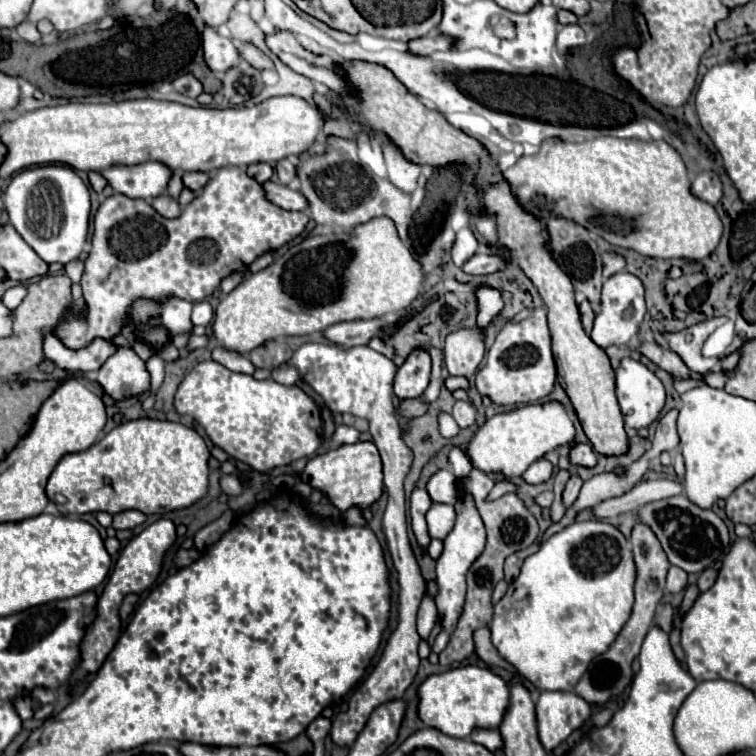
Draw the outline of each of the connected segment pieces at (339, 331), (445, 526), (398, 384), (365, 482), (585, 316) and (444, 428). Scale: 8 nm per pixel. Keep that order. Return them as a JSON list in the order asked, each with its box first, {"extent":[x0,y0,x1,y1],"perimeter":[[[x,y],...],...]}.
[{"extent":[326,318,384,346],"perimeter":[[[374,318],[370,322],[342,322],[342,326],[330,326],[326,330],[326,338],[340,346],[360,346],[368,344],[380,330],[384,322],[380,318]]]},{"extent":[426,504,456,538],"perimeter":[[[434,504],[428,510],[426,520],[428,520],[428,532],[432,538],[446,538],[446,534],[454,528],[454,522],[456,522],[454,506]]]},{"extent":[394,350,432,400],"perimeter":[[[414,350],[414,354],[410,354],[398,368],[398,374],[394,378],[394,394],[400,400],[422,396],[430,382],[430,366],[432,364],[428,352]]]},{"extent":[302,440,384,512],"perimeter":[[[360,440],[356,444],[344,444],[324,454],[318,454],[306,464],[302,472],[302,480],[322,490],[340,512],[346,512],[350,506],[368,508],[372,502],[376,502],[384,492],[382,478],[382,458],[376,444]]]},{"extent":[580,300,594,332],"perimeter":[[[584,300],[584,302],[580,304],[580,316],[582,316],[584,330],[590,332],[590,330],[592,330],[592,322],[594,322],[594,310],[592,310],[592,306],[590,306],[588,300]]]},{"extent":[440,412,460,438],"perimeter":[[[446,412],[440,414],[440,434],[444,438],[454,438],[454,436],[458,436],[458,432],[460,432],[460,428],[456,426],[454,418],[450,414],[446,414]]]}]

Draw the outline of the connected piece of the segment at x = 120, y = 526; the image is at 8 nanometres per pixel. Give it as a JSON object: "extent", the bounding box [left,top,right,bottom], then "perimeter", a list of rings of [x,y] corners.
{"extent":[114,510,146,530],"perimeter":[[[126,510],[126,512],[120,512],[114,516],[114,528],[116,530],[124,530],[124,528],[136,528],[140,526],[142,522],[146,520],[146,516],[138,510]]]}

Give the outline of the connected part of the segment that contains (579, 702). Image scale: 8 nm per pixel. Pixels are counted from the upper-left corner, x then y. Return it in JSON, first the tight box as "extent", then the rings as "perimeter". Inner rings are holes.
{"extent":[536,692,592,752],"perimeter":[[[540,692],[536,724],[542,746],[550,752],[580,728],[592,714],[590,704],[574,692]]]}

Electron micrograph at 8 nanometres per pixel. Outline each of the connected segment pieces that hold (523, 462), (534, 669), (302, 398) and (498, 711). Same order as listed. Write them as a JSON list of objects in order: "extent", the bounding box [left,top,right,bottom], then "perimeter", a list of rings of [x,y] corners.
[{"extent":[468,402,576,478],"perimeter":[[[560,402],[528,404],[486,420],[486,424],[480,426],[470,440],[468,456],[472,466],[482,472],[504,472],[508,478],[514,478],[522,476],[524,470],[532,462],[540,460],[546,452],[552,452],[564,444],[572,444],[574,436],[576,428]]]},{"extent":[490,520,636,690],"perimeter":[[[600,520],[574,522],[550,536],[536,554],[524,560],[520,576],[494,606],[494,620],[490,624],[492,644],[538,690],[572,690],[588,664],[610,648],[628,622],[634,606],[634,582],[636,564],[624,534]]]},{"extent":[174,360,322,472],"perimeter":[[[208,360],[196,364],[180,382],[178,392],[174,396],[174,408],[178,414],[192,416],[208,434],[208,438],[222,448],[232,460],[238,460],[242,464],[248,464],[250,468],[258,472],[270,472],[278,466],[286,466],[294,460],[300,460],[304,456],[316,454],[316,450],[322,446],[322,416],[316,402],[298,386],[284,386],[268,380],[256,380],[248,374],[238,374],[228,370],[226,366]]]},{"extent":[418,666,510,738],"perimeter":[[[460,666],[442,674],[434,674],[422,682],[418,692],[418,714],[422,722],[452,738],[468,738],[476,728],[496,730],[510,704],[508,682],[492,670],[478,666]]]}]

